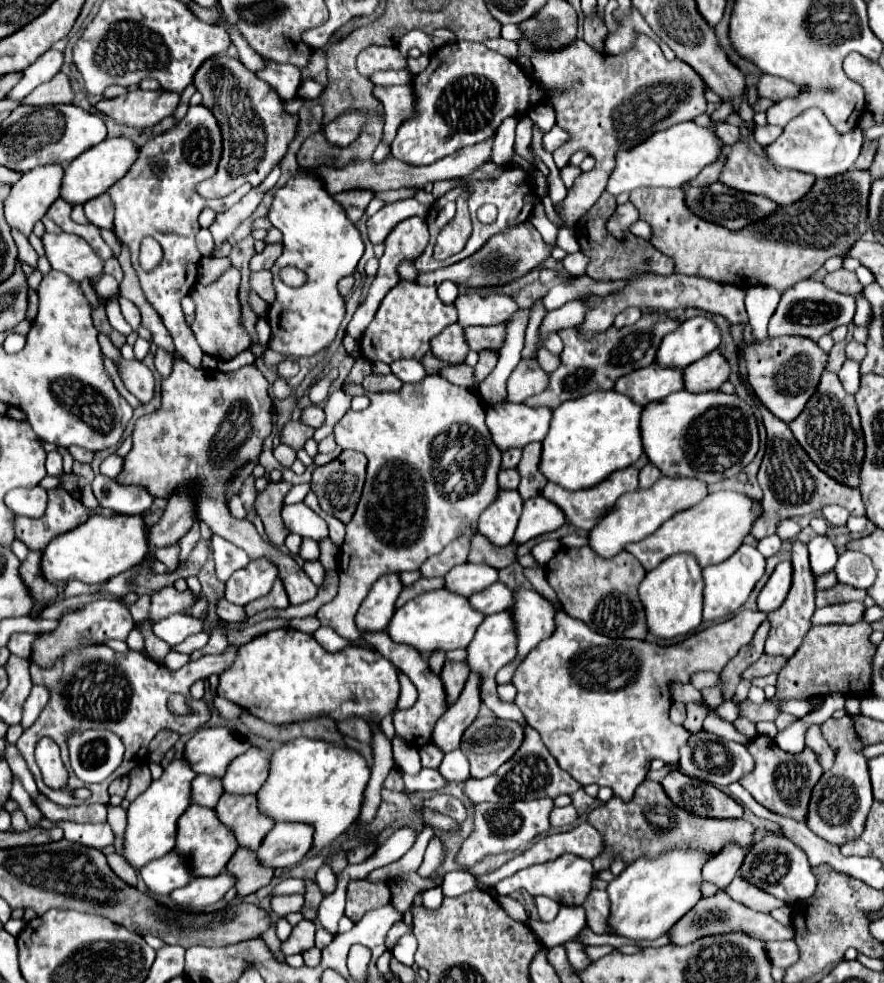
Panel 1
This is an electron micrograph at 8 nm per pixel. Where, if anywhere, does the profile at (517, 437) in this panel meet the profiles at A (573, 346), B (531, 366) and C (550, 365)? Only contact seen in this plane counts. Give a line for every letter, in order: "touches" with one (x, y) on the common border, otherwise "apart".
A: touches (538, 407)
B: touches (514, 402)
C: apart

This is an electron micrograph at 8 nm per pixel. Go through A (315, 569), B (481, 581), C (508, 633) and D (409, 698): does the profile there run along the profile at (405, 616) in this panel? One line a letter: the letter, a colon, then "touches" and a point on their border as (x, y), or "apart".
A: apart
B: touches (455, 592)
C: touches (475, 632)
D: apart

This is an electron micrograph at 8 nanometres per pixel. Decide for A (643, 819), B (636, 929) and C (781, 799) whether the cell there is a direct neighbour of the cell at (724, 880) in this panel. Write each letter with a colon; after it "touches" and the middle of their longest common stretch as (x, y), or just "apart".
A: touches (725, 845)
B: touches (700, 871)
C: apart

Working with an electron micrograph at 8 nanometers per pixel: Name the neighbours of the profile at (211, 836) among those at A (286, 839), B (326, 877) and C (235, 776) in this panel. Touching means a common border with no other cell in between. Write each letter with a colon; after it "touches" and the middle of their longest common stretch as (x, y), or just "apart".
A: apart
B: apart
C: apart

